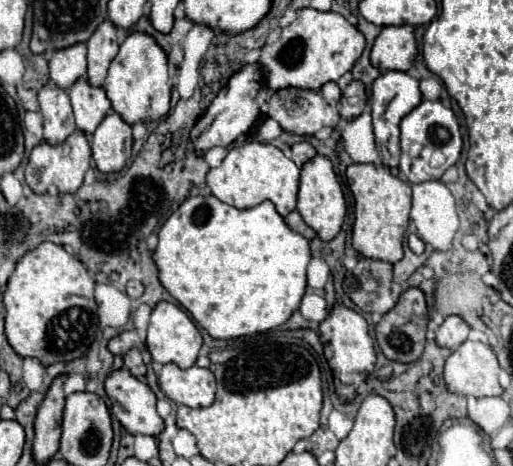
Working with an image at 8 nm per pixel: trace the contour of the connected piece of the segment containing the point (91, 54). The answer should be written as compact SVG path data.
M106 20L98 30L92 34L88 46L88 84L102 86L108 74L108 66L118 54L118 40L116 40L116 26Z

